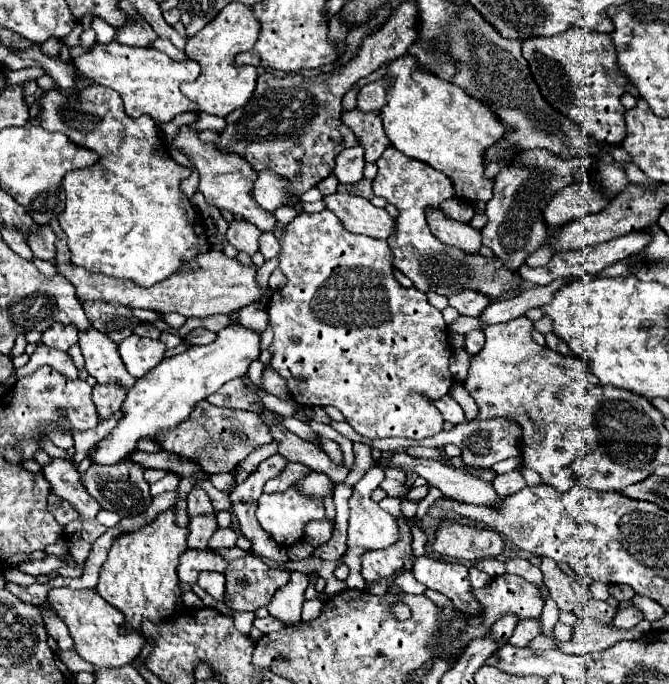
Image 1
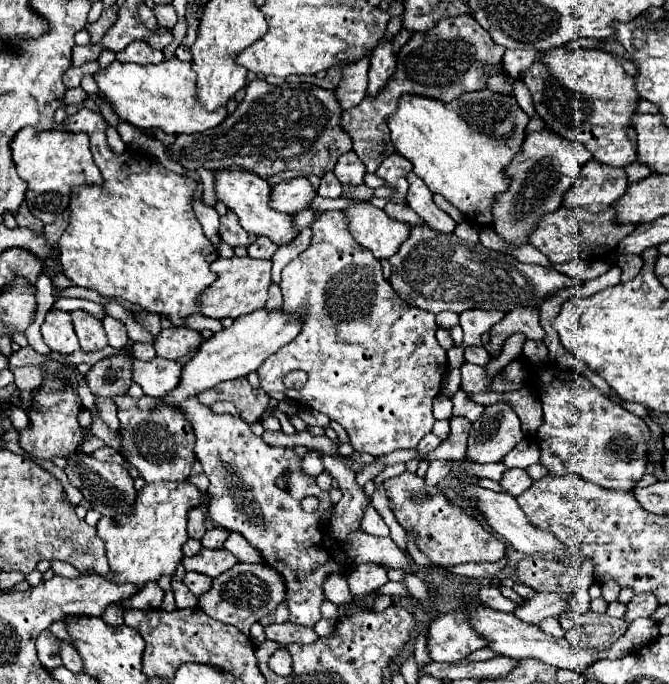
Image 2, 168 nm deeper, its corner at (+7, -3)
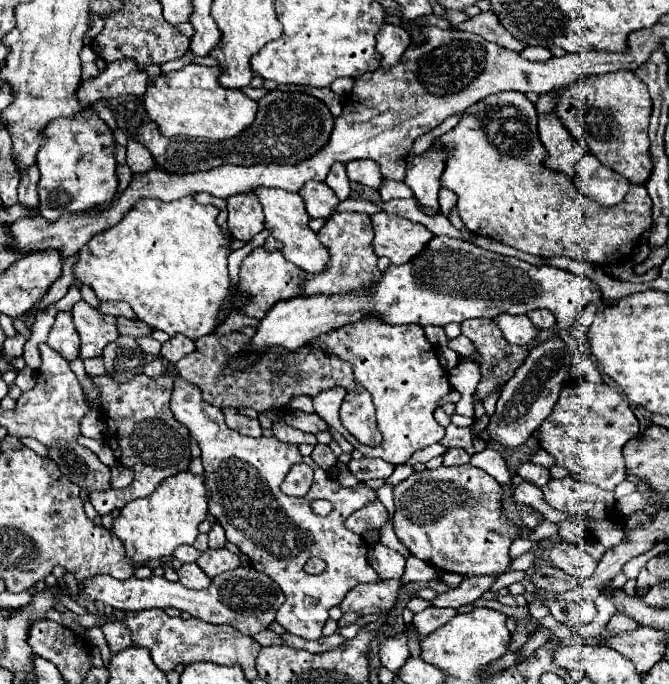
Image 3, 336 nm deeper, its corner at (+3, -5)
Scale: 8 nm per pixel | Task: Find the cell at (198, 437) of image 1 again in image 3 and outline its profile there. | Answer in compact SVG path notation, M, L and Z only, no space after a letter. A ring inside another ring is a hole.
M102 375L90 377L90 381L100 391L98 407L106 415L106 443L112 449L114 457L134 471L134 481L130 487L90 495L94 509L100 515L108 515L114 509L122 509L128 501L148 497L166 477L172 477L180 471L188 471L190 433L180 421L176 421L174 413L170 411L170 395L174 389L172 375L160 379L140 375L126 383L116 383L114 379Z

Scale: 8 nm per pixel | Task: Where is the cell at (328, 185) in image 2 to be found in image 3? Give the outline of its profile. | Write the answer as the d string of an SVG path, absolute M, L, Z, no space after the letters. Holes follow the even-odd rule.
M334 163L328 177L326 177L326 185L338 195L338 199L348 199L350 195L350 181L346 175L346 167L344 163Z

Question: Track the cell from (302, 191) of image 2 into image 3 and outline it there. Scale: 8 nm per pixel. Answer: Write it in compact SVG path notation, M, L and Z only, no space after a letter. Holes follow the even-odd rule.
M308 181L298 193L304 197L306 211L310 217L330 219L330 215L340 205L340 199L336 197L336 193L332 193L332 189L320 181Z

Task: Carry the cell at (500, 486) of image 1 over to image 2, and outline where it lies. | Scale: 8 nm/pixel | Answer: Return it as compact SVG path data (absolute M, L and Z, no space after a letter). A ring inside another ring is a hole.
M508 469L508 471L504 471L500 485L508 495L518 497L532 485L532 479L528 477L528 473L524 469Z

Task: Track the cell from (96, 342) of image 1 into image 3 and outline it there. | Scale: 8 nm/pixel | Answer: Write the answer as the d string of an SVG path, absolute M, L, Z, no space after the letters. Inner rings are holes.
M78 301L72 307L72 317L76 331L80 333L80 359L100 357L110 341L118 339L116 317L104 315L98 309L90 307L86 301Z

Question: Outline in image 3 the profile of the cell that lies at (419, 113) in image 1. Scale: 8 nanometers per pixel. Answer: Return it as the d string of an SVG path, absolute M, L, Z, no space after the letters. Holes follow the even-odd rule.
M504 91L484 101L472 105L464 111L460 123L434 141L436 147L452 149L446 169L440 177L442 185L458 195L460 219L468 231L480 237L490 237L498 243L510 245L524 253L536 257L570 257L576 261L586 261L594 265L612 265L620 257L628 259L632 249L638 245L642 233L652 227L652 199L644 185L630 185L624 201L614 207L602 207L588 195L576 189L576 179L564 173L552 171L544 165L546 149L536 133L534 105L524 97L524 93Z

